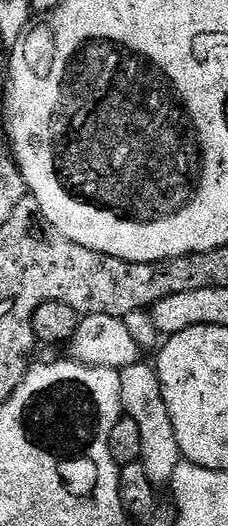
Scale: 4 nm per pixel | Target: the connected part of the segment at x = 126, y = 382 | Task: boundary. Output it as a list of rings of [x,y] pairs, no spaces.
[[[141,360],[118,371],[117,381],[121,384],[123,414],[137,420],[137,428],[141,432],[141,461],[145,472],[156,487],[166,487],[180,464],[181,455],[173,432],[173,420],[169,420],[169,408],[165,408],[159,371],[154,365],[146,366],[146,361]]]

